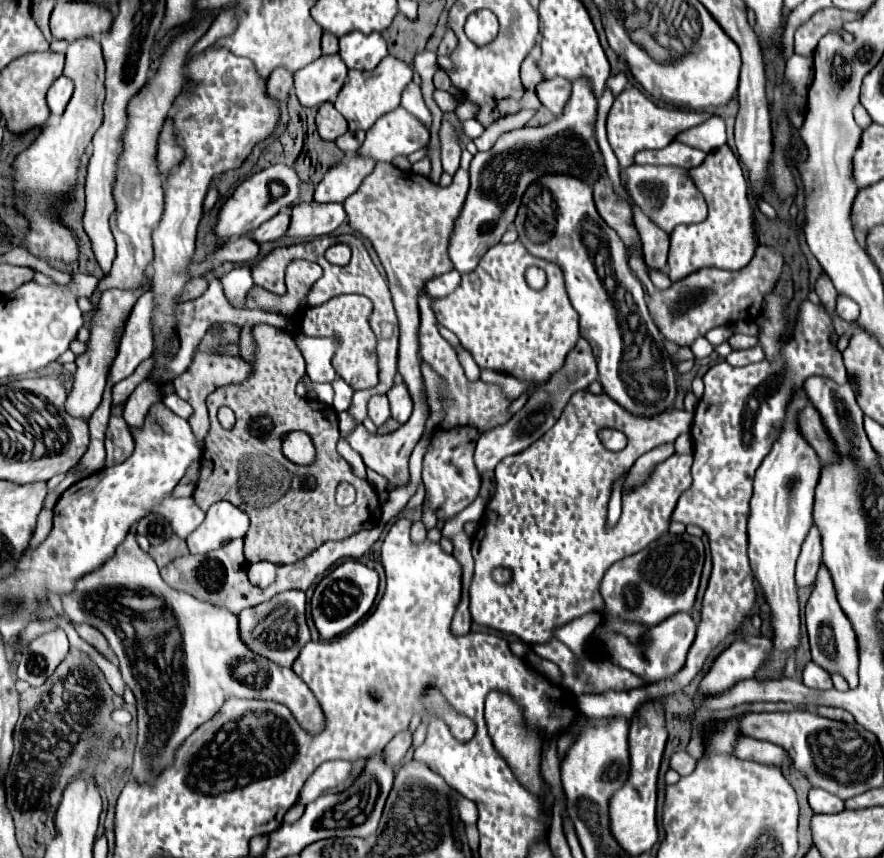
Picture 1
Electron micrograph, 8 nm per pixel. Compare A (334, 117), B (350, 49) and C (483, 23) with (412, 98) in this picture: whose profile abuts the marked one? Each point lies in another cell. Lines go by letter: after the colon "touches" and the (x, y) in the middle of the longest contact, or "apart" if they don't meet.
A: apart
B: apart
C: apart

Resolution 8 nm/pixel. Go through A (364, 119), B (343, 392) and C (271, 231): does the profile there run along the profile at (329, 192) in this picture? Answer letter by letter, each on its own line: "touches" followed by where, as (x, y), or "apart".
A: apart
B: apart
C: apart

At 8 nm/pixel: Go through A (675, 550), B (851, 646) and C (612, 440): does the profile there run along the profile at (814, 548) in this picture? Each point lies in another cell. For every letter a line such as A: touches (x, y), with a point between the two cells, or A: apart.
A: apart
B: touches (817, 573)
C: apart

